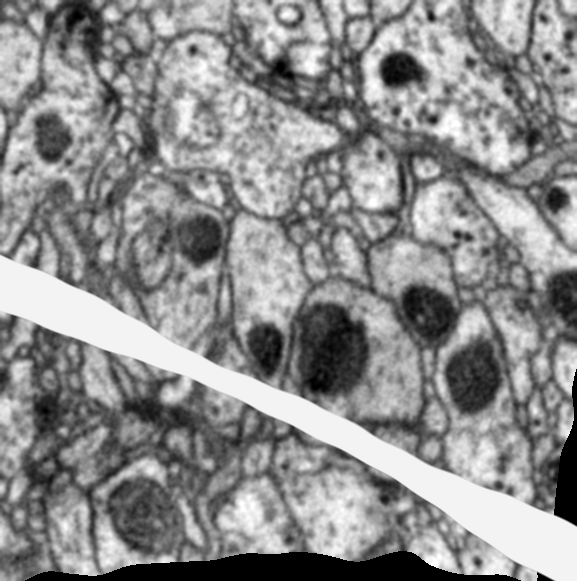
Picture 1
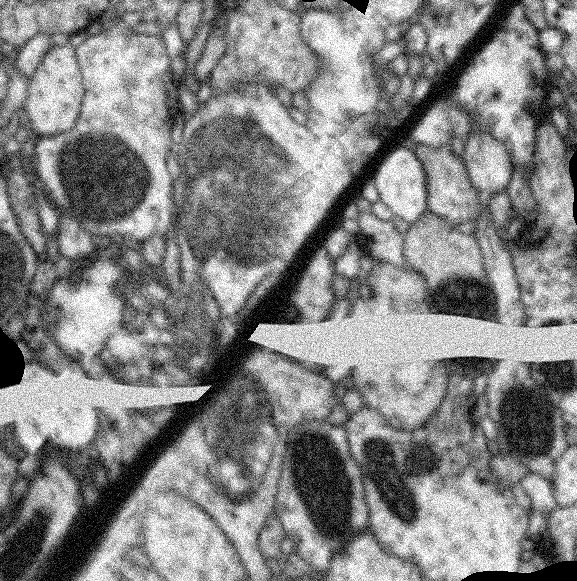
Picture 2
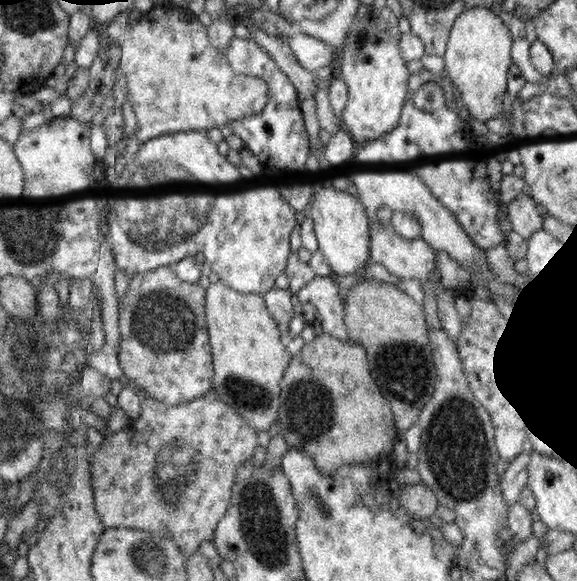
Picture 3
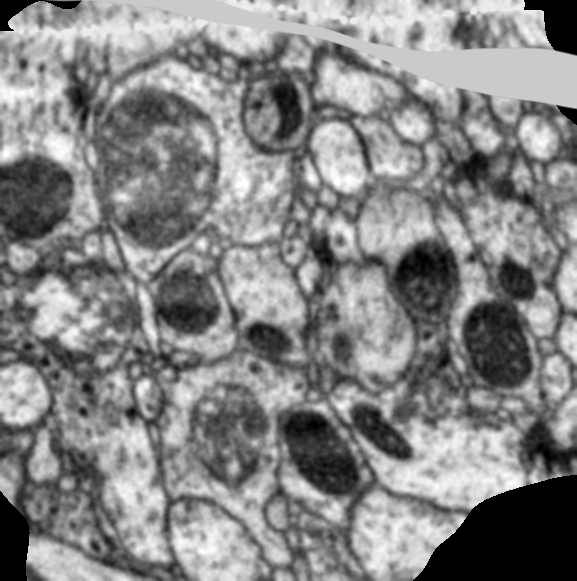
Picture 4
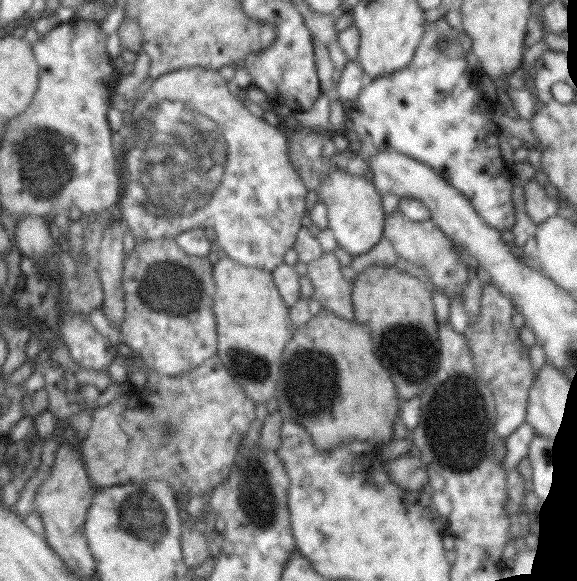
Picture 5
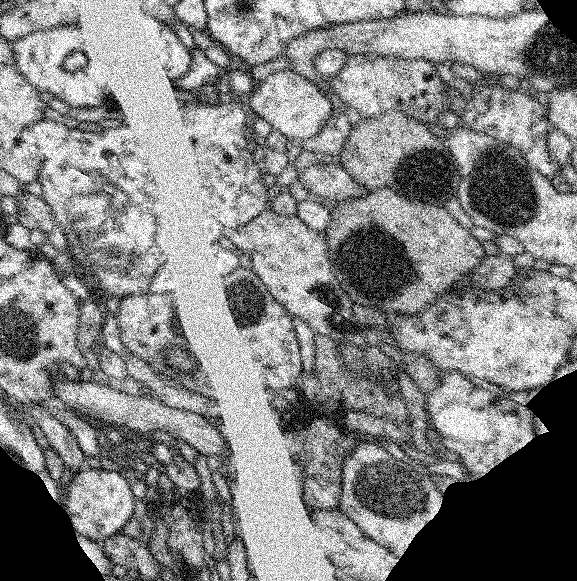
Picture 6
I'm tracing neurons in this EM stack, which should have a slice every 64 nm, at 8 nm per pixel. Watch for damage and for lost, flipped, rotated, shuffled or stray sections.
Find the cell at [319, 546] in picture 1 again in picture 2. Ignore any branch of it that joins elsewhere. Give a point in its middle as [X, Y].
[430, 491]

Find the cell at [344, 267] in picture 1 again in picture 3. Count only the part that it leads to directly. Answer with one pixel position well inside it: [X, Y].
[323, 306]

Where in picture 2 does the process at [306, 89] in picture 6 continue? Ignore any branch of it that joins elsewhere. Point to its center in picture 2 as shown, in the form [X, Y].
[401, 180]

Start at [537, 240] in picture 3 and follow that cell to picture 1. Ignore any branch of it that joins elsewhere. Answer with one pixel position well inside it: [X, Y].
[574, 205]

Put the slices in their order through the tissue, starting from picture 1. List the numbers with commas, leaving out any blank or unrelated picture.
1, 6, 5, 3, 4, 2

